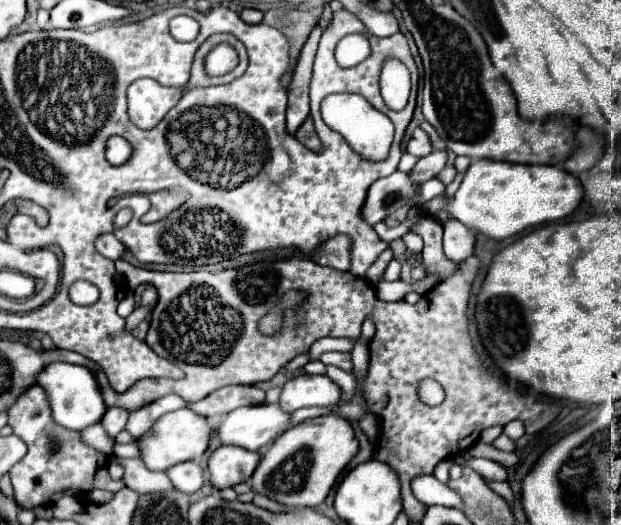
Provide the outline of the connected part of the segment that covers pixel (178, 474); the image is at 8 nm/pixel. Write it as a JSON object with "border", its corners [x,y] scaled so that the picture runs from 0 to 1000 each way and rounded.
{"border":[[[291,880],[269,895],[279,926],[298,941],[311,941],[327,926],[327,895],[317,880]]]}

